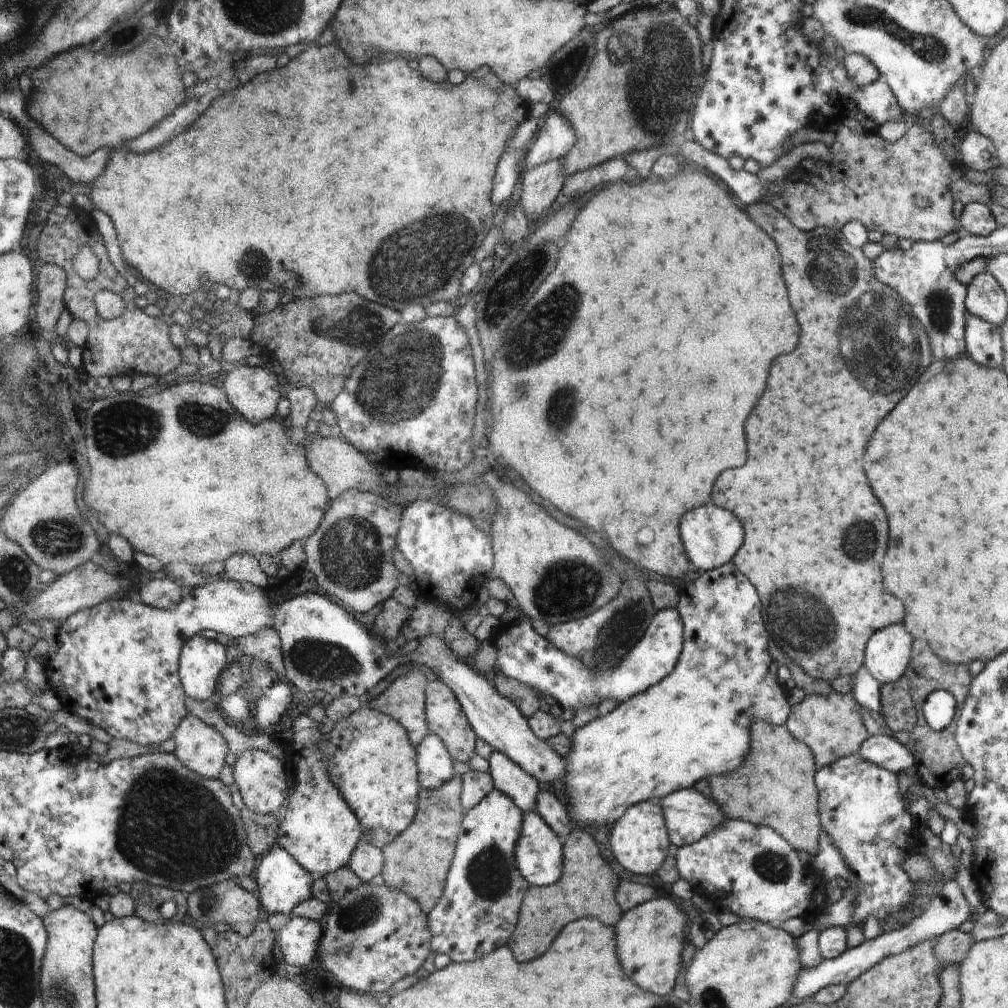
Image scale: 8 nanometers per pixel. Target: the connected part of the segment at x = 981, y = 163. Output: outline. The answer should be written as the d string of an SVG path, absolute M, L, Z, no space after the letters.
M964 130L961 132L960 152L965 169L988 172L992 168L1000 167L994 146L988 138L978 132L968 132L968 134L964 134Z

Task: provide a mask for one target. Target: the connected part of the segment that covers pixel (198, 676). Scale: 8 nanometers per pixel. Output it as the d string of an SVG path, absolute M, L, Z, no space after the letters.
M194 636L186 642L185 649L181 658L181 678L188 696L196 700L208 700L212 695L220 697L221 682L227 671L228 652L226 647L220 641L208 639L204 636Z

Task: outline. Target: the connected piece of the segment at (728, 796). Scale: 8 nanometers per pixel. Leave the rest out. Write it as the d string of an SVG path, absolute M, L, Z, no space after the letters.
M754 721L754 744L746 758L746 766L740 766L732 774L718 774L710 777L710 796L721 804L726 819L740 819L746 822L754 822L756 826L770 826L776 830L782 838L789 842L794 850L816 855L818 852L818 840L822 832L820 816L820 791L816 785L817 766L813 751L801 739L796 739L790 734L789 728L782 724L773 725L770 722Z

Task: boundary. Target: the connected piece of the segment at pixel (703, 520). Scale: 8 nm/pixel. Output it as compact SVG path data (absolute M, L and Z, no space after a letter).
M708 502L698 510L690 510L686 518L682 518L682 542L686 542L685 553L692 567L698 571L709 571L729 563L740 546L744 544L744 527L733 511L724 510Z

